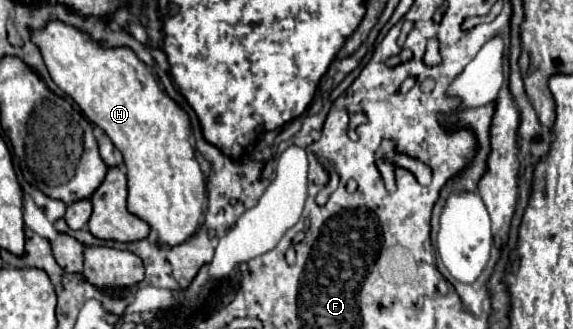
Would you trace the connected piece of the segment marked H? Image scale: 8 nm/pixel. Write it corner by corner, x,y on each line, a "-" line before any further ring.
48,21
42,29
30,29
32,43
40,49
54,83
70,95
82,113
112,139
124,157
128,177
128,211
152,225
164,245
180,245
190,239
200,227
206,207
206,179
194,157
190,143
188,115
164,93
152,75
152,69
142,63
130,47
104,47
96,43
90,33
76,29
64,21

